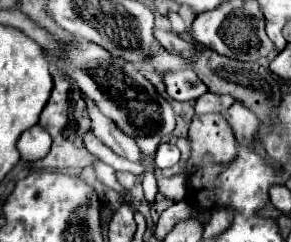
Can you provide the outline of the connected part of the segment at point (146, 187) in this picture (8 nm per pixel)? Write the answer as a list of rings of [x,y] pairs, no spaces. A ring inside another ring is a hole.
[[[151,169],[145,173],[145,179],[143,179],[143,191],[145,191],[147,203],[153,205],[153,203],[155,203],[155,197],[157,197],[157,181],[155,181],[155,175],[153,175]]]

